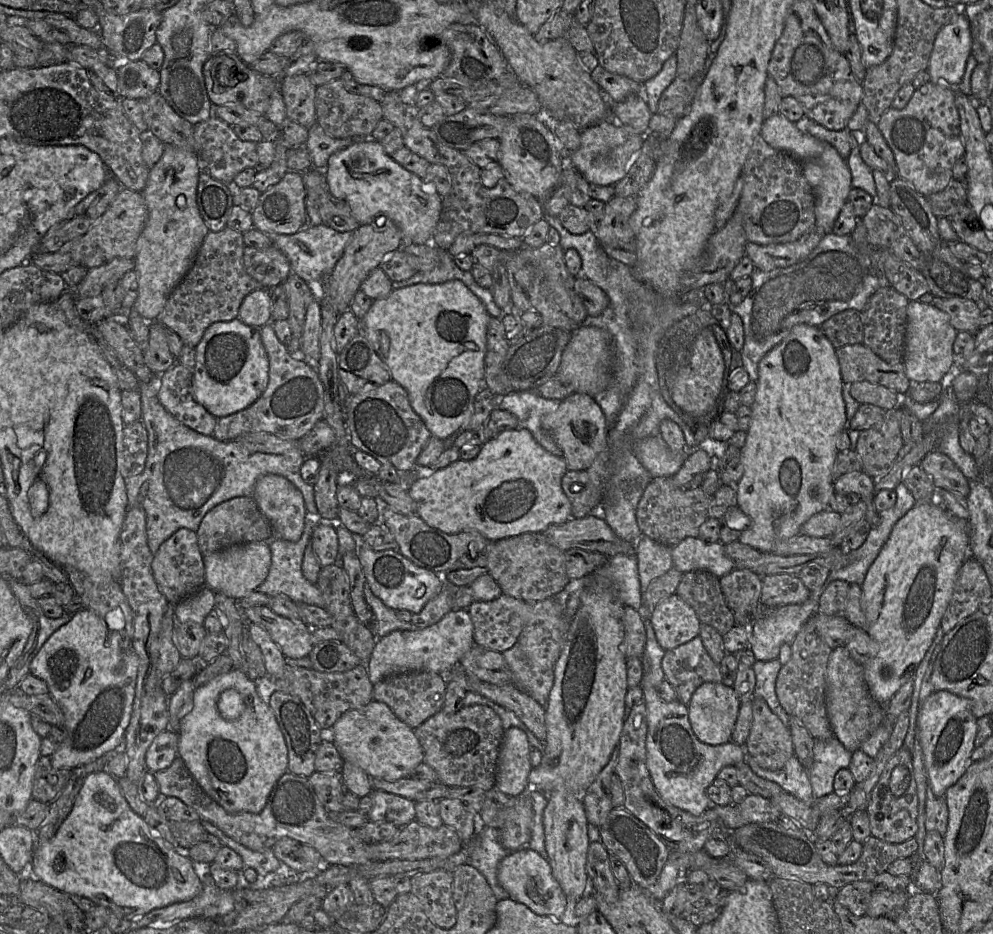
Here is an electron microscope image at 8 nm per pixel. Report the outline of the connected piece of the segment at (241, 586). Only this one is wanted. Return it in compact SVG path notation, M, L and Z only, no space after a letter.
M250 542L232 545L203 556L205 585L215 593L221 593L236 602L247 596L266 580L271 566L271 550L268 543Z

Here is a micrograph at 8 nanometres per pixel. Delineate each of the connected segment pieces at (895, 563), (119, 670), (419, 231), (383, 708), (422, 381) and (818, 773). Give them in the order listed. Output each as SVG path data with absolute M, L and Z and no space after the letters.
M935 501L916 503L893 526L879 554L861 584L861 606L865 613L868 635L878 644L878 652L863 664L864 679L872 699L887 705L894 694L913 678L930 647L942 616L952 596L957 573L970 558L970 537L964 519L957 520Z
M81 609L48 638L31 661L29 673L47 683L49 694L60 706L65 717L65 739L49 756L54 768L74 769L122 748L132 715L139 668L139 658L133 647L122 649L122 640L123 633L110 632L103 618L91 610Z
M369 138L332 154L328 160L326 181L330 193L349 205L360 225L385 215L401 231L403 244L432 243L442 210L442 197L427 189L422 179L394 161L379 141Z
M372 700L365 707L342 714L328 733L344 761L363 769L371 778L396 781L409 777L424 762L424 751L414 729L398 719L383 702Z
M450 280L439 284L418 283L392 290L385 298L374 300L368 312L360 320L361 329L365 331L374 351L387 366L392 380L407 391L413 410L422 418L432 436L445 440L449 436L457 435L473 412L475 397L485 387L485 355L490 317L482 301L462 281Z
M833 736L827 740L814 740L814 763L806 769L815 799L832 792L836 773L850 764L852 754Z

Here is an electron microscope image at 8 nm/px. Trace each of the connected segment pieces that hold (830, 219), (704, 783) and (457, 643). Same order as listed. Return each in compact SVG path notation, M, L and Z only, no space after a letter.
M778 113L763 121L761 136L774 149L786 152L801 162L803 174L815 197L815 228L820 233L832 233L839 212L852 189L851 172L847 161L831 144L811 136L799 124Z
M645 677L639 686L643 690L643 701L647 709L646 765L654 787L666 803L700 816L711 806L707 789L721 768L744 761L742 746L731 740L720 745L702 743L691 728L687 705L678 700L663 701Z
M462 609L448 612L439 622L422 630L390 632L377 640L370 659L364 663L370 682L375 685L389 675L410 671L449 674L475 644L473 629L468 609Z

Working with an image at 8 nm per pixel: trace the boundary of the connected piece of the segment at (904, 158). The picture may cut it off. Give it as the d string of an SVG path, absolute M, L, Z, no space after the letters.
M928 81L915 89L905 108L890 107L876 125L894 154L898 176L911 183L917 192L929 196L950 184L953 166L964 155L953 90Z

